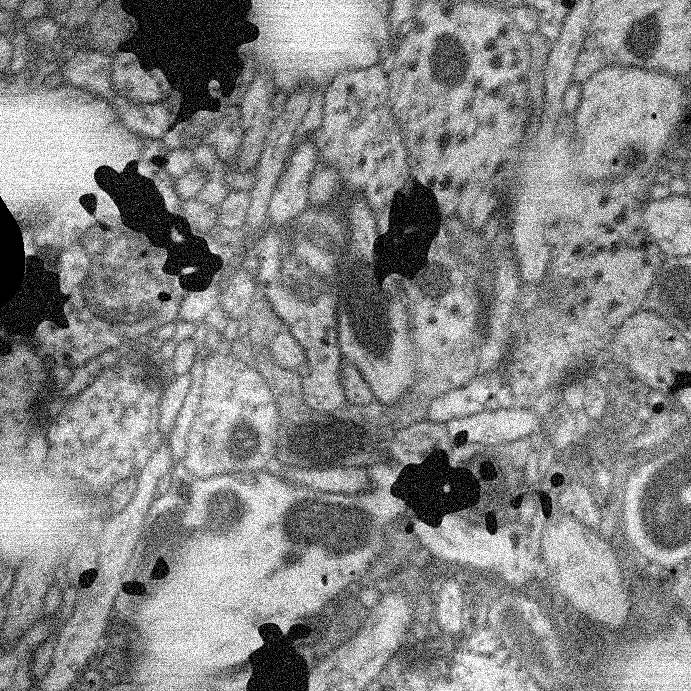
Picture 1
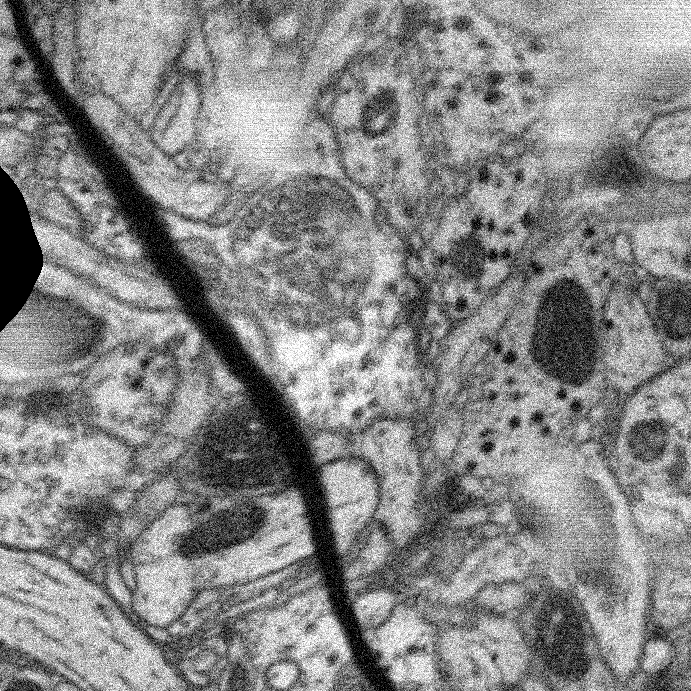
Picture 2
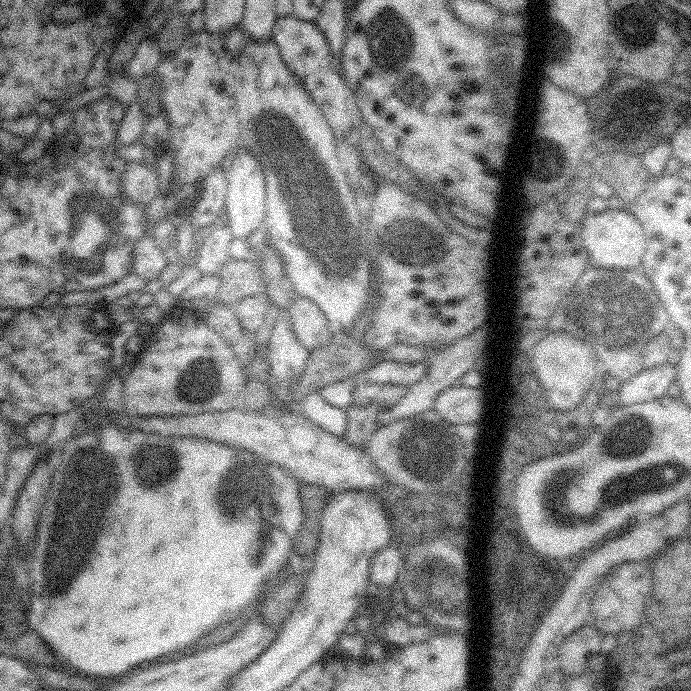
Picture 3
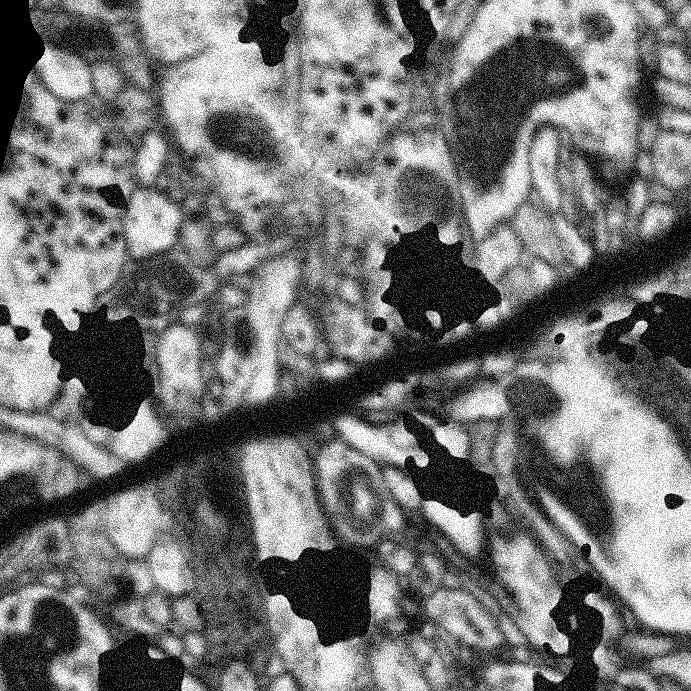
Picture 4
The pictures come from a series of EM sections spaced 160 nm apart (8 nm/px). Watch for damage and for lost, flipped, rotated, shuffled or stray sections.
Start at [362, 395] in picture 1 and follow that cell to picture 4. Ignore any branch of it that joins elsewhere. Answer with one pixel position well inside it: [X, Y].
[504, 248]

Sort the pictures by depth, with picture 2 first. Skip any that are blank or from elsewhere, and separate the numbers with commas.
2, 1, 3, 4

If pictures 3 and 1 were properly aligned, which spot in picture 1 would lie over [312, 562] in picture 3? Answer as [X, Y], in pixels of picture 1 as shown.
[376, 580]

